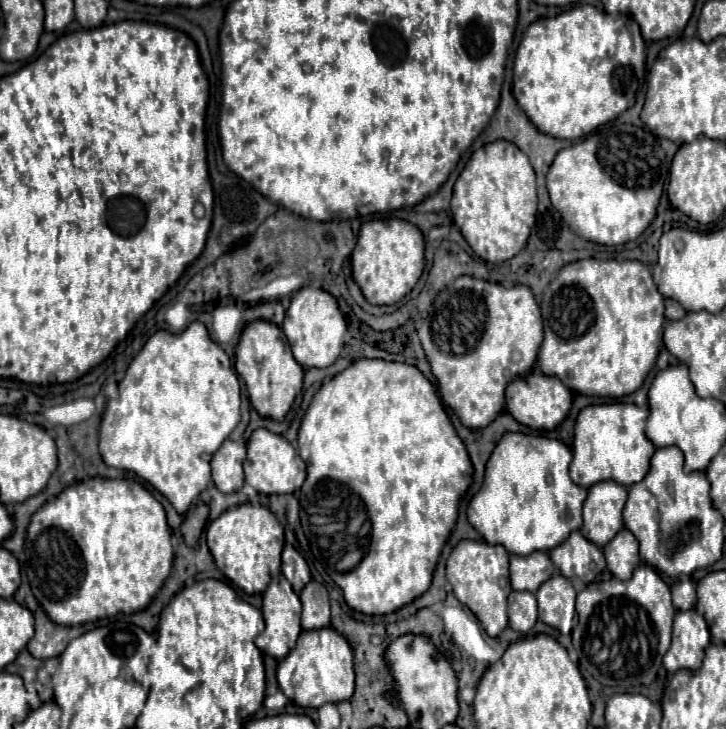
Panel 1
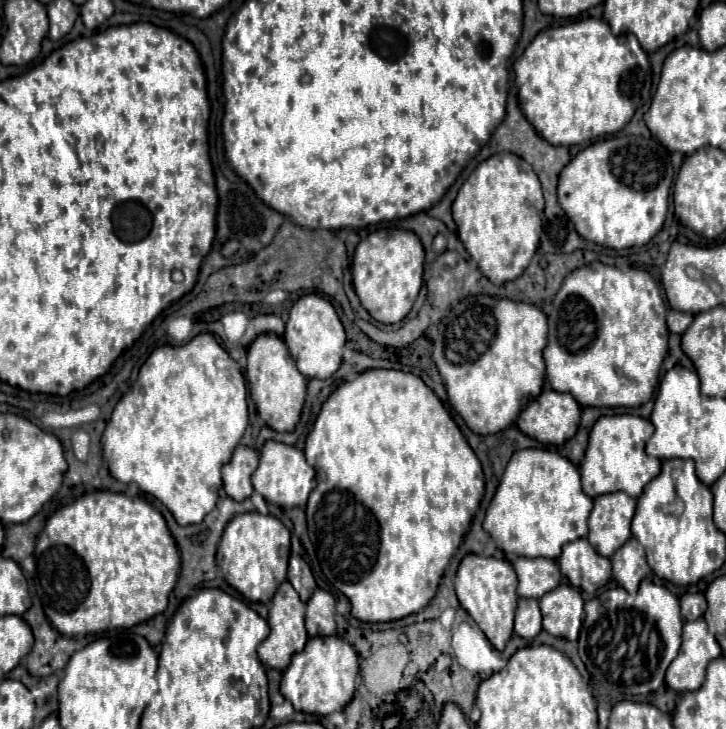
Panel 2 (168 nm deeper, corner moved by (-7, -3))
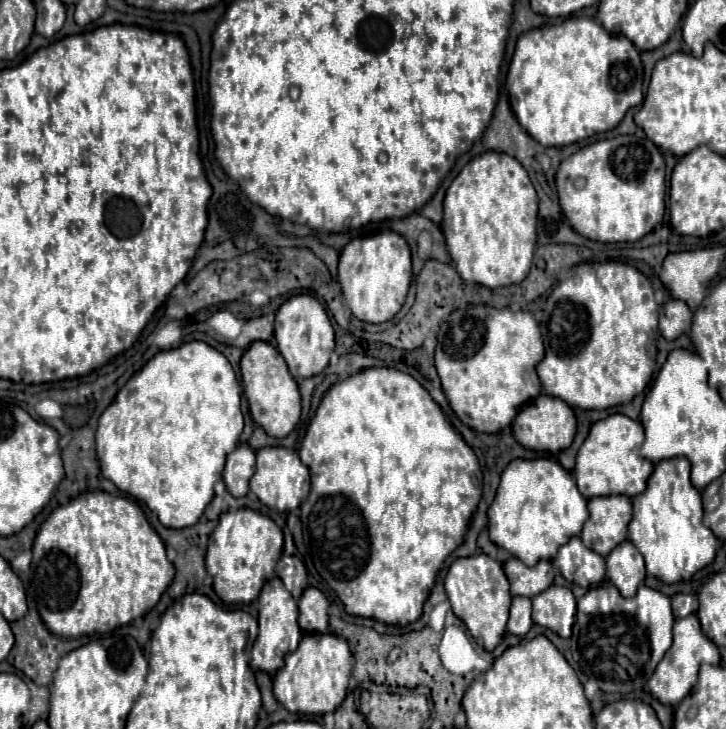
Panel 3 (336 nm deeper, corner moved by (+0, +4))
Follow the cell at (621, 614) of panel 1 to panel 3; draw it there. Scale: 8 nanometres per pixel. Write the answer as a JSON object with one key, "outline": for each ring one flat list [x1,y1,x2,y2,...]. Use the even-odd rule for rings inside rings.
{"outline":[[615,585,589,589,577,601,575,641,581,653,581,671,595,677,603,691,631,693,647,685,657,663,673,643,673,611,669,597,641,585,635,597,623,597]]}

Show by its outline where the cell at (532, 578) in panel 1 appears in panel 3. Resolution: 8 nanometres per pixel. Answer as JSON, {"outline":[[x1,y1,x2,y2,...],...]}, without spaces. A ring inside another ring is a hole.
{"outline":[[511,557,509,561,503,563,503,569,511,583,511,595,533,597,545,591,553,583,553,577,555,577,553,565,547,559,541,559,537,565,527,567,517,557]]}

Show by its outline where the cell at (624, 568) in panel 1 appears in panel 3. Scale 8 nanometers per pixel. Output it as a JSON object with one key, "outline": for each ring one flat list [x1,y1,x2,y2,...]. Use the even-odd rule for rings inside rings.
{"outline":[[623,541,605,557,606,578,623,597,633,597,645,579,645,561,631,541]]}

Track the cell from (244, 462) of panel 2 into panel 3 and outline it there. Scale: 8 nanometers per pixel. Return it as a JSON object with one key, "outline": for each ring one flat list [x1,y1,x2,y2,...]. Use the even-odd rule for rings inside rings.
{"outline":[[237,445,227,457,223,481,233,497,243,497,249,491,249,479,255,473,255,451,249,445]]}

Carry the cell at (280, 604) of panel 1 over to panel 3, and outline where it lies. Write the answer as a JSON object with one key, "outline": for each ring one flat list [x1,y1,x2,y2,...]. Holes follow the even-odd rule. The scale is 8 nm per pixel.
{"outline":[[279,577,267,581,259,595,259,637,253,643,251,661,249,661,253,669,261,669,269,675,275,675,283,667,283,655,295,651,301,639,301,629,297,619,299,619,297,601,283,587,283,581]]}

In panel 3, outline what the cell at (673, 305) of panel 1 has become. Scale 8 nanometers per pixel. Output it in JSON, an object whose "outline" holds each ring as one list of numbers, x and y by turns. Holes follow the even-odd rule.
{"outline":[[667,301,659,311,659,329,665,339,677,339,691,329,691,309,683,301]]}

